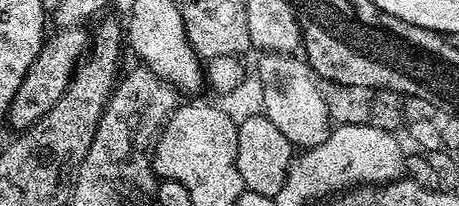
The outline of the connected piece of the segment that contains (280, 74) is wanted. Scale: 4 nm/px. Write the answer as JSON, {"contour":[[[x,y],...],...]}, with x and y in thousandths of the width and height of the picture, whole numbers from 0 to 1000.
{"contour":[[[577,252],[560,301],[560,379],[569,393],[569,515],[577,573],[625,660],[641,718],[675,728],[686,699],[704,699],[721,626],[712,505],[704,505],[704,447],[695,447],[691,354],[673,325],[662,277],[638,262]]]}

